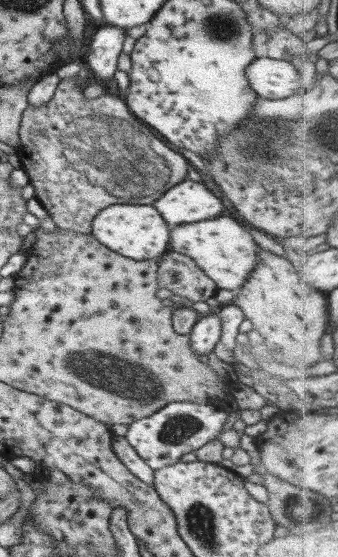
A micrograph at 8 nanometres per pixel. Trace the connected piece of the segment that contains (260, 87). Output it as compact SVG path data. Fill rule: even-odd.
M256 57L244 67L249 87L259 98L283 99L301 87L310 89L317 83L317 70L313 66Z

